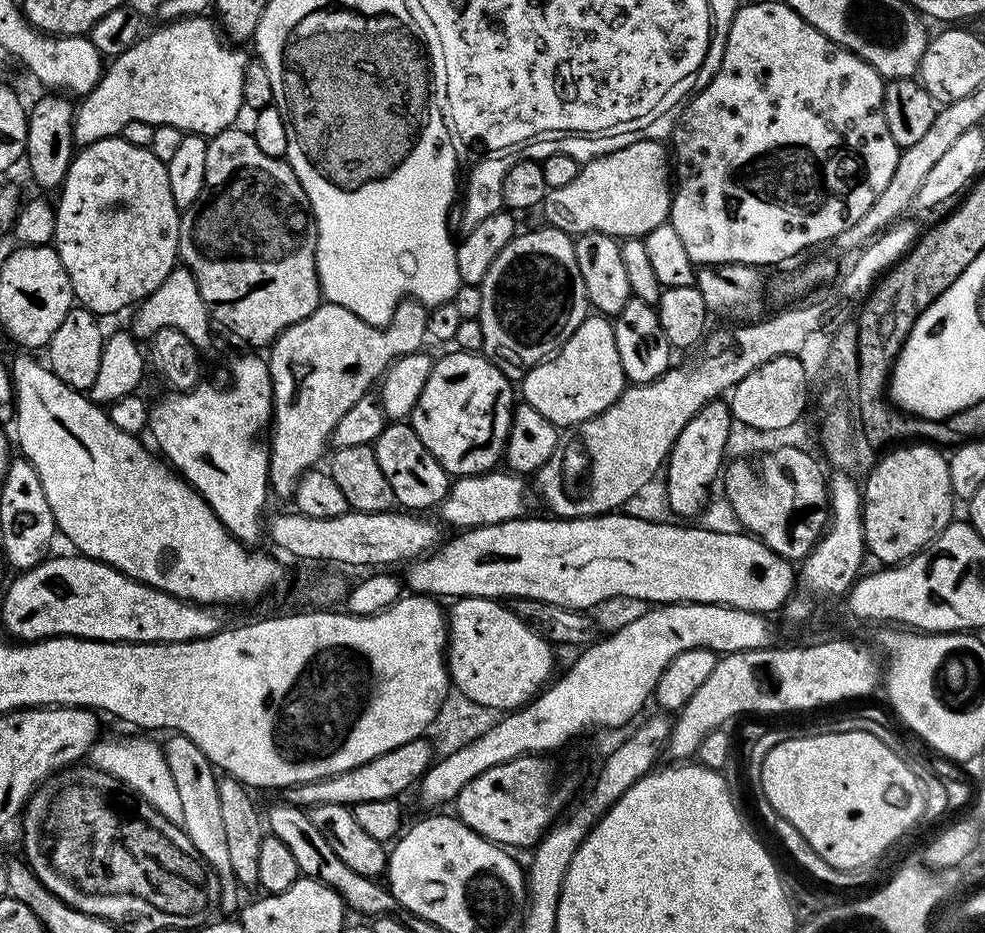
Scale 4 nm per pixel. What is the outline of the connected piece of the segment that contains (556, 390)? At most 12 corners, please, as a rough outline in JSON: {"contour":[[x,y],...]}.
{"contour":[[589,318],[519,381],[560,430],[602,414],[626,381],[613,321]]}

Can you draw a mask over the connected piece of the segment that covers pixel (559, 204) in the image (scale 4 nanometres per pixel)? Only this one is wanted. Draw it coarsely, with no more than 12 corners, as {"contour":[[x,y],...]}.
{"contour":[[669,149],[587,161],[542,213],[569,234],[642,238],[669,219]]}

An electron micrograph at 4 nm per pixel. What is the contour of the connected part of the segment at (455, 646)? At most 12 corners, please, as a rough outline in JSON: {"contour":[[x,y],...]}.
{"contour":[[511,607],[446,616],[451,687],[504,714],[553,679],[554,648]]}

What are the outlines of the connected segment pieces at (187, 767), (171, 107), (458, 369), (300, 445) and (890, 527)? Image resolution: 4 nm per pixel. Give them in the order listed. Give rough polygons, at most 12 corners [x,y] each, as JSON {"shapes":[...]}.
{"shapes":[[[172,734],[170,770],[193,853],[220,883],[221,913],[241,889],[230,866],[217,769],[190,738]],[[207,15],[161,23],[79,101],[77,145],[130,122],[233,127],[250,59]],[[488,357],[437,359],[410,417],[449,477],[504,460],[514,384]],[[324,302],[280,333],[268,482],[291,497],[338,418],[392,361],[428,312],[384,328]],[[905,442],[862,480],[864,547],[895,566],[953,523],[948,456]]]}

